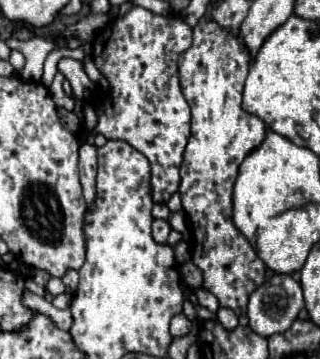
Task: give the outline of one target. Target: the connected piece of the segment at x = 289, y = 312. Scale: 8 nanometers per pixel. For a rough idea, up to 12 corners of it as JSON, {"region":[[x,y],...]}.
{"region":[[274,273],[248,301],[250,327],[270,337],[304,307],[292,275]]}

